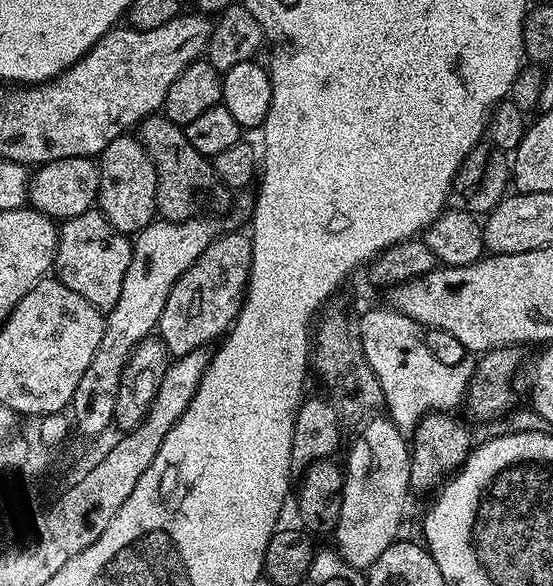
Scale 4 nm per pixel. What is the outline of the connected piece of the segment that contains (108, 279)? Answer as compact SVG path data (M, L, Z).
M94 207L83 211L83 215L75 215L60 222L53 269L56 280L71 287L75 295L83 295L83 299L87 299L87 303L96 309L108 311L115 307L115 303L119 303L123 275L127 273L132 254L132 240L113 229L100 209Z

